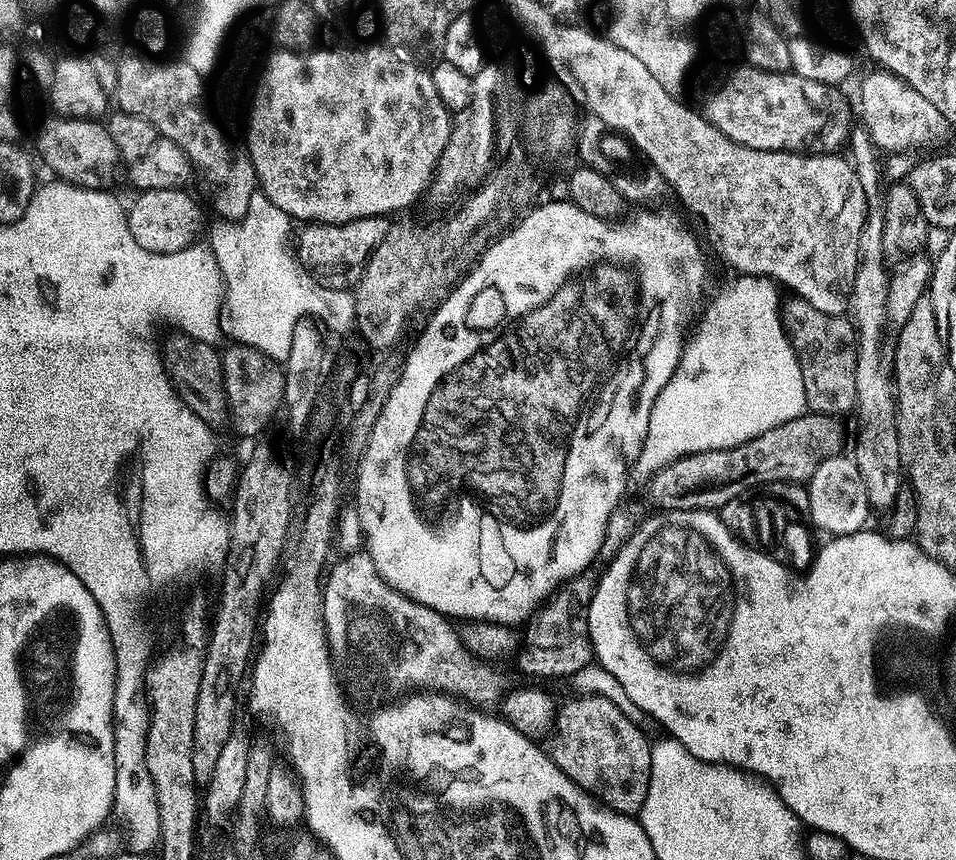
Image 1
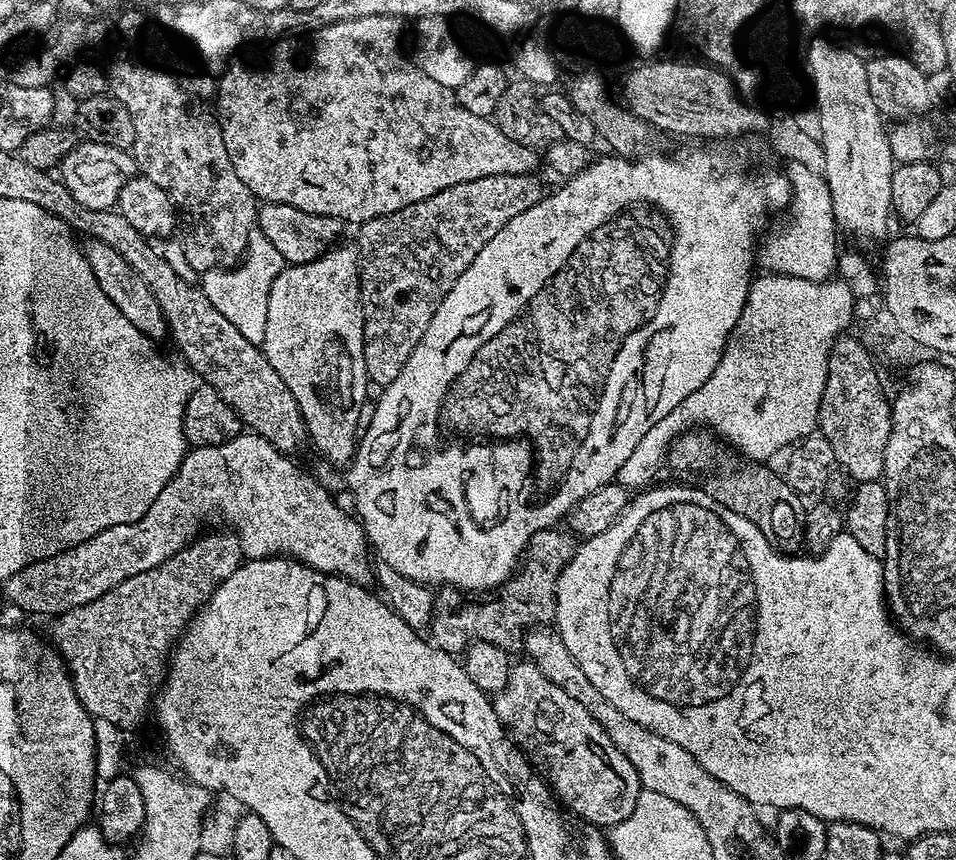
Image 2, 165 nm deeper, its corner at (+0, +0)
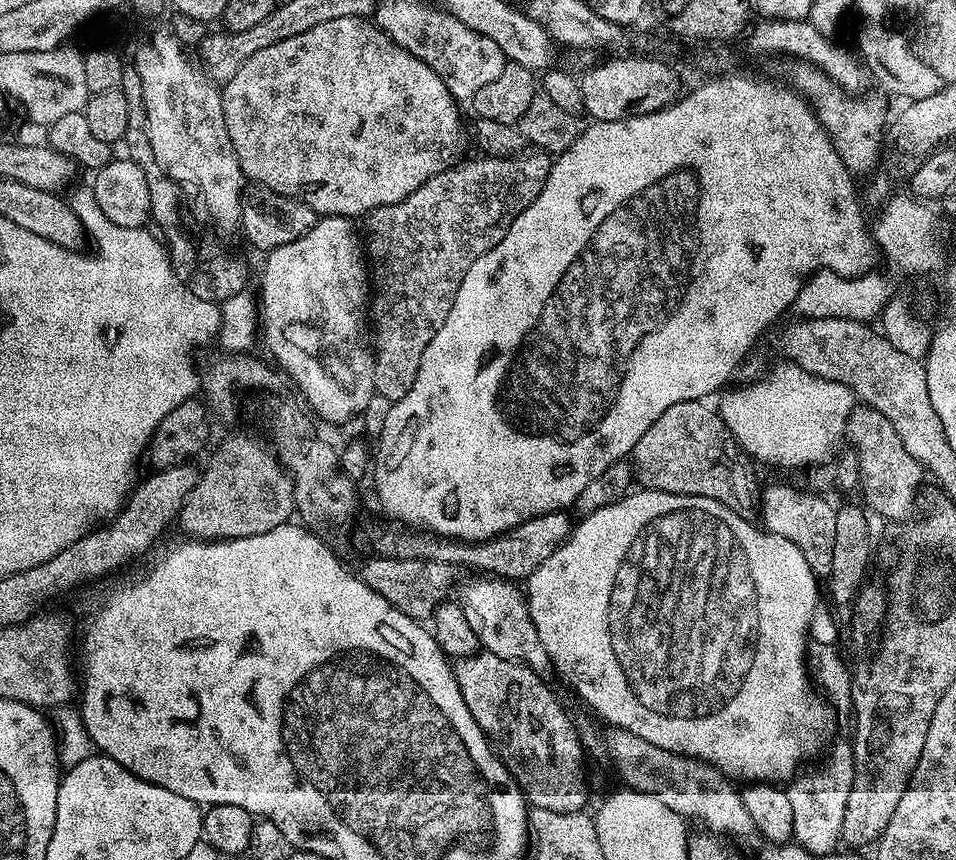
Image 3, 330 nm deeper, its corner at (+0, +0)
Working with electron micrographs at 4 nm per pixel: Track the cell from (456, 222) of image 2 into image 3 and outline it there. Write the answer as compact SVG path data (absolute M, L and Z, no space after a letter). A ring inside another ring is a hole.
M532 150L527 154L510 157L494 157L484 154L479 158L481 160L465 159L452 168L442 170L442 174L434 174L434 178L430 178L422 186L418 186L418 190L414 190L414 194L402 198L402 202L378 206L363 217L362 236L366 241L366 260L370 265L370 328L373 333L376 331L372 357L374 386L376 393L385 395L393 402L406 398L406 394L410 394L410 386L414 386L414 378L418 378L418 362L422 362L422 354L426 350L430 338L434 338L434 334L438 334L442 322L446 322L446 314L450 314L450 306L454 306L454 298L458 294L458 286L462 282L466 270L470 270L470 266L474 266L474 262L478 262L478 258L482 258L482 254L486 254L494 246L498 246L498 242L502 242L506 230L510 230L514 218L518 218L518 214L522 214L522 210L526 210L526 206L530 206L530 202L534 202L534 198L538 198L538 194L542 194L542 186L546 186L546 178L550 174L553 161L553 157L543 150Z

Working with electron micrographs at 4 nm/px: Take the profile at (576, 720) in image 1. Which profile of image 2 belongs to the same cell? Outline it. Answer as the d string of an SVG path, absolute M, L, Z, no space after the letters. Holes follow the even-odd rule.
M534 662L523 663L513 663L506 686L494 696L494 707L504 731L528 757L532 767L546 777L546 783L557 801L573 817L586 824L594 824L601 830L611 830L626 822L626 818L634 814L634 806L638 806L642 791L638 770L634 770L630 758L626 758L626 754L622 754L622 750L610 742L610 734L602 730L600 723L592 717L590 710L586 710L586 706L582 706L582 702L574 702L574 698L570 698L562 686L554 686L554 682L550 682L550 678L546 678L546 674L542 674Z

